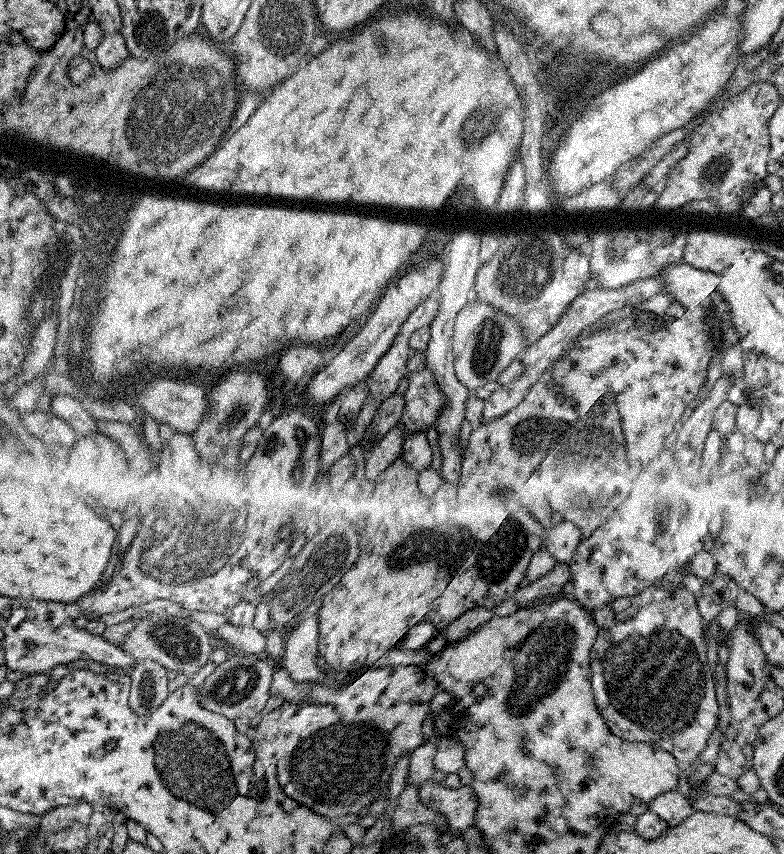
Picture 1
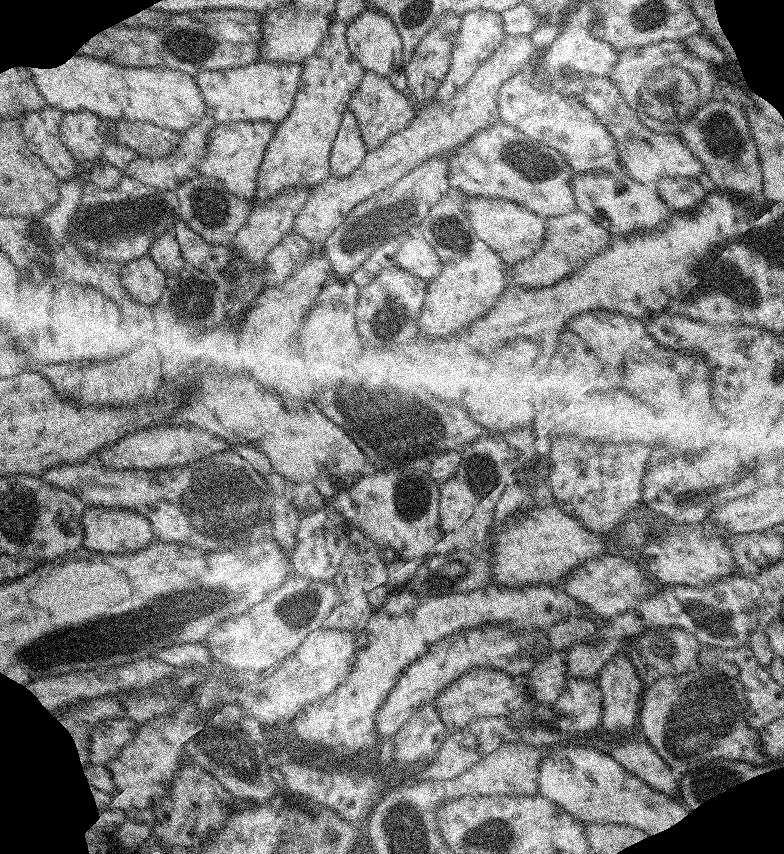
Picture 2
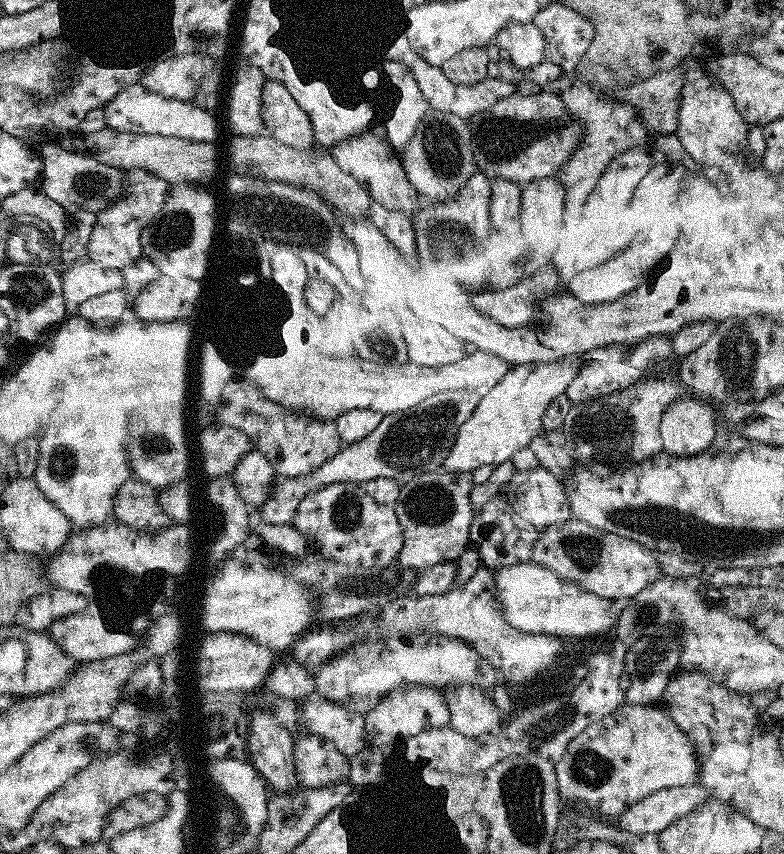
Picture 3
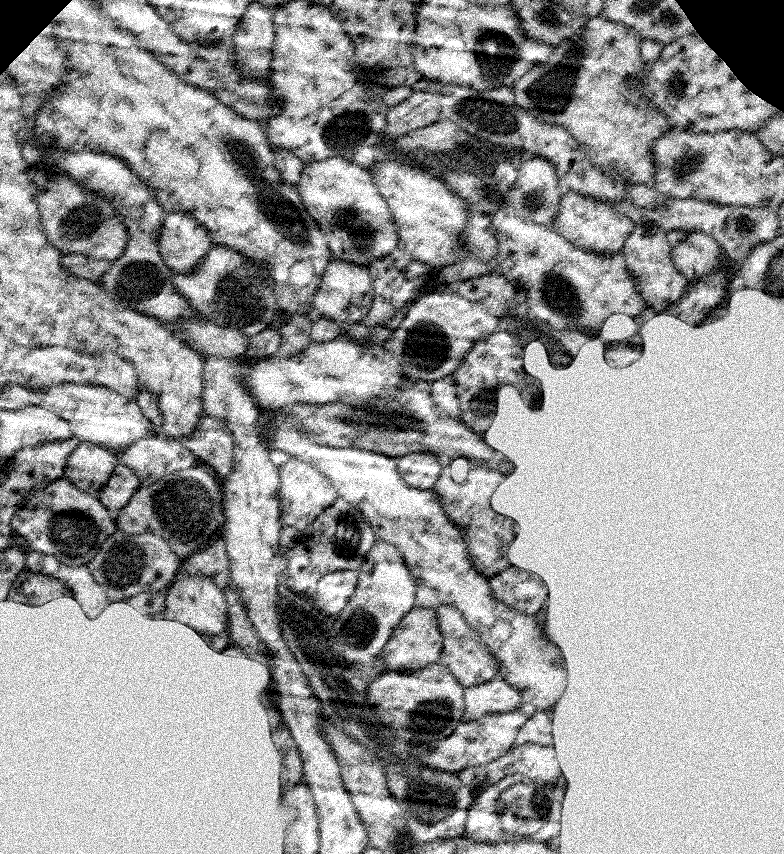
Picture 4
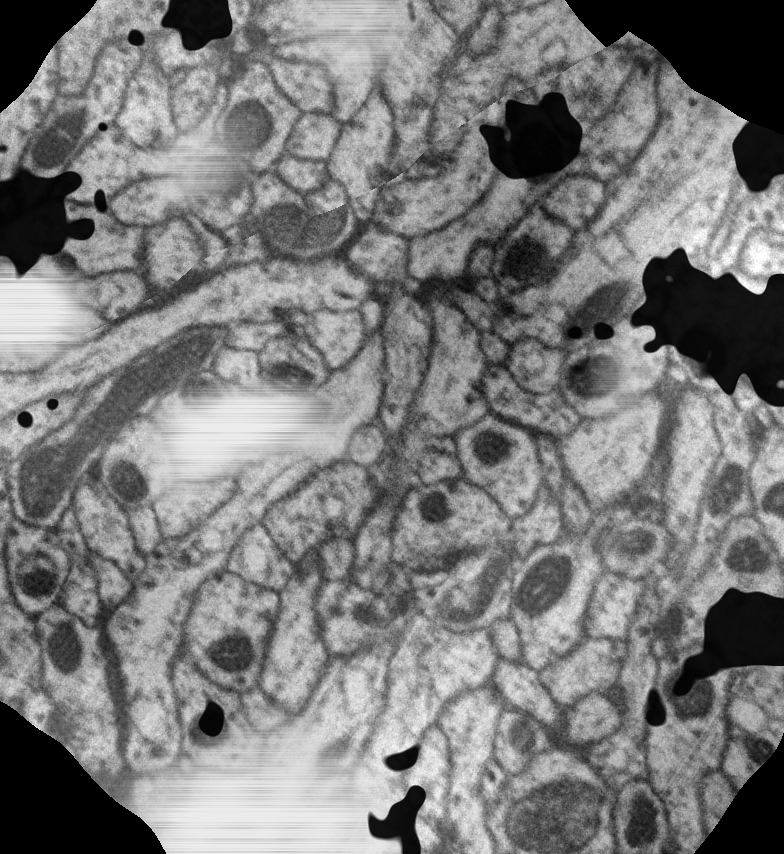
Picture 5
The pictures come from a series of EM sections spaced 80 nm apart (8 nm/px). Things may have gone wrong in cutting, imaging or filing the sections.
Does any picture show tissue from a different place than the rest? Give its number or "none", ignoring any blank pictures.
1

